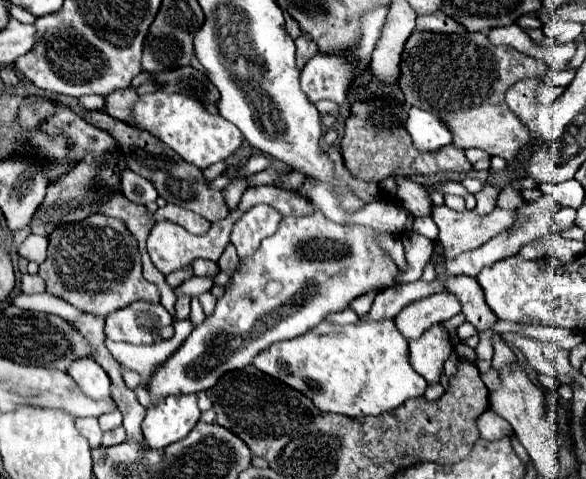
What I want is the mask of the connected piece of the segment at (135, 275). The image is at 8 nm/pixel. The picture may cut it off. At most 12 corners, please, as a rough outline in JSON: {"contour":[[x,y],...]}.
{"contour":[[104,214],[56,228],[38,274],[108,316],[160,302],[138,240]]}

